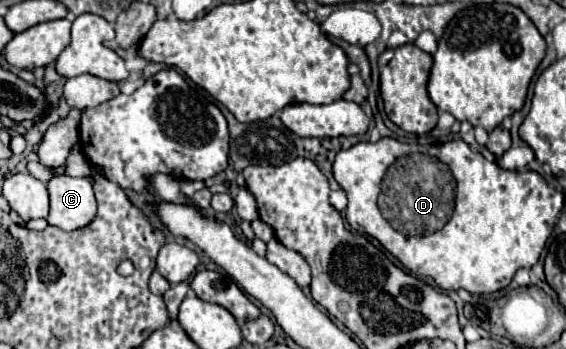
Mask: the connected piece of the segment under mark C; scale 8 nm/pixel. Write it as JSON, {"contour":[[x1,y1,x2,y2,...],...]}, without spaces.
{"contour":[[53,176,47,190,51,204,47,222,51,226,61,230,77,230,95,218,97,204,89,178]]}

